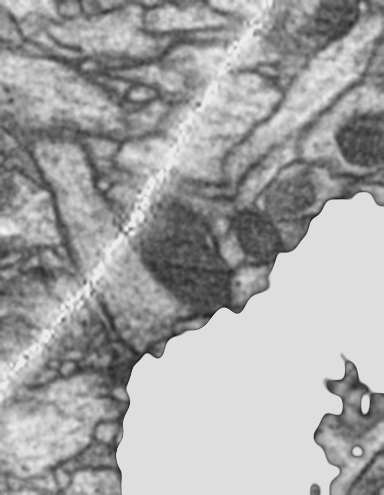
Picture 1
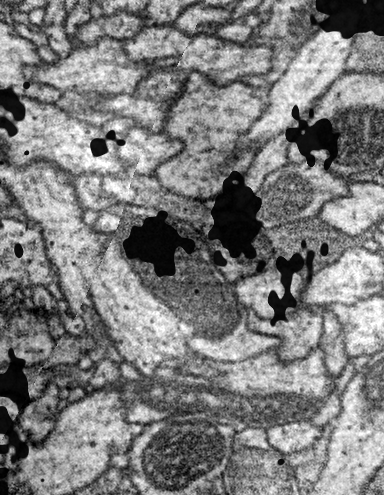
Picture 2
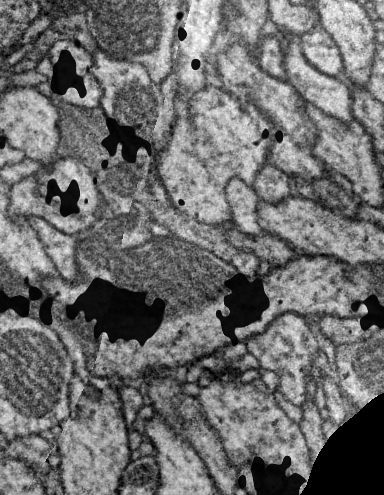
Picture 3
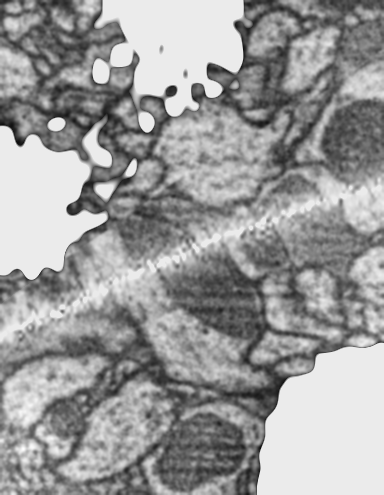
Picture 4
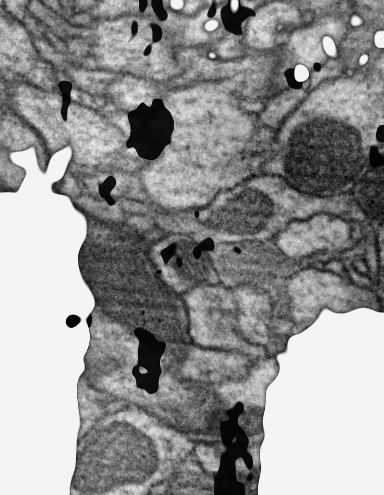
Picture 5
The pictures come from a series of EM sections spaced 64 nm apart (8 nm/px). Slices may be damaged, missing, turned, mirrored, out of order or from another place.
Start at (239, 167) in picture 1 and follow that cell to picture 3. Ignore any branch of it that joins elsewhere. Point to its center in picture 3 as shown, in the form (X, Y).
(195, 27)

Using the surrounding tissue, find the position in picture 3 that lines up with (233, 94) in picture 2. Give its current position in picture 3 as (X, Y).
(233, 115)

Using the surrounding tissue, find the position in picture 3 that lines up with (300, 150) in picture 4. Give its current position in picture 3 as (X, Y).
(163, 66)

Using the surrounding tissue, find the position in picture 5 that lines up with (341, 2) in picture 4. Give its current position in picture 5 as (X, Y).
(341, 0)

